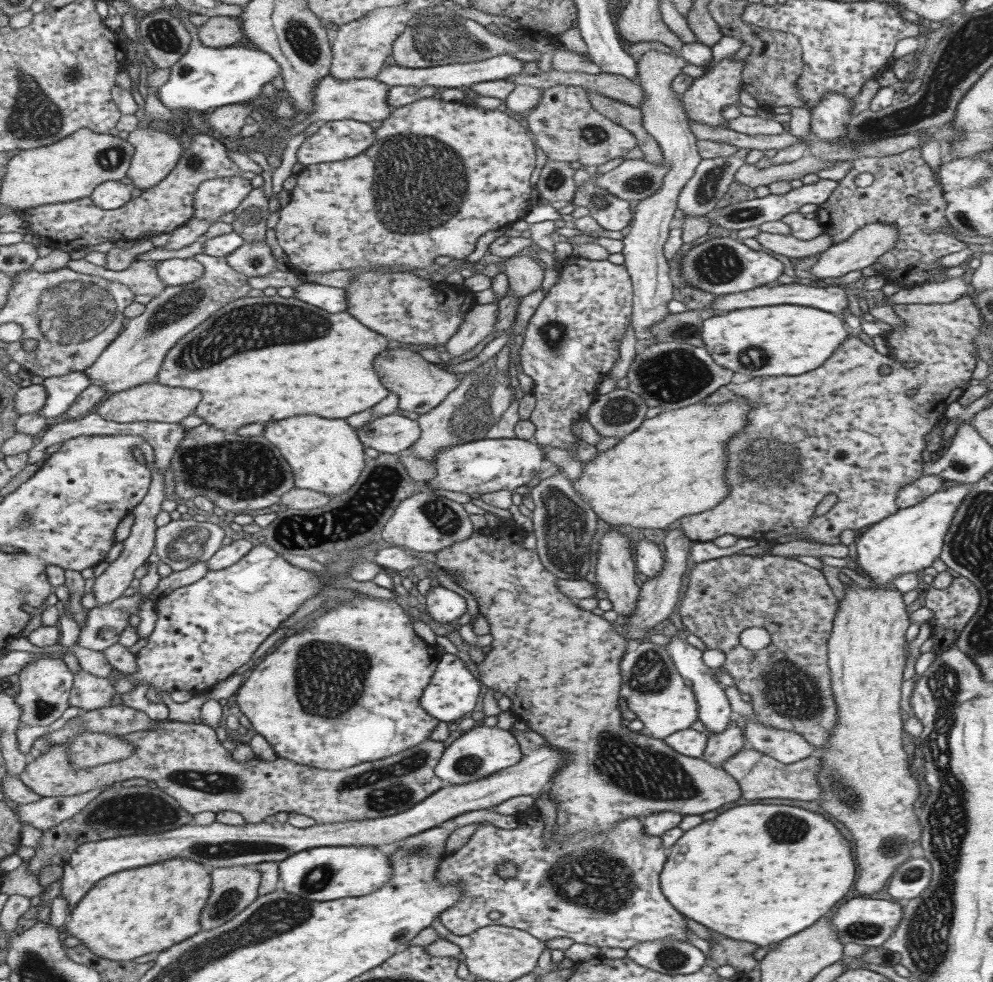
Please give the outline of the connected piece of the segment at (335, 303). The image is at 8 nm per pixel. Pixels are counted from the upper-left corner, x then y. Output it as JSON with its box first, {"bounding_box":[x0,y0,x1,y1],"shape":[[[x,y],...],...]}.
{"bounding_box":[294,283,348,314],"shape":[[[304,283],[295,288],[294,297],[332,314],[348,310],[347,292],[342,288],[318,283]]]}

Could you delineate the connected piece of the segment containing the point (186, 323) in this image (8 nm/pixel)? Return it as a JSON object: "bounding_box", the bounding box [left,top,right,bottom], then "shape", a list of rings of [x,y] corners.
{"bounding_box":[83,253,253,399],"shape":[[[198,253],[194,258],[203,264],[204,274],[196,282],[167,287],[162,294],[154,297],[147,303],[140,316],[126,321],[120,334],[105,348],[95,364],[83,370],[89,376],[92,385],[105,388],[104,399],[114,392],[153,381],[164,358],[177,340],[187,335],[225,304],[253,293],[248,284],[248,277],[236,272],[227,263],[226,256],[215,257]]]}

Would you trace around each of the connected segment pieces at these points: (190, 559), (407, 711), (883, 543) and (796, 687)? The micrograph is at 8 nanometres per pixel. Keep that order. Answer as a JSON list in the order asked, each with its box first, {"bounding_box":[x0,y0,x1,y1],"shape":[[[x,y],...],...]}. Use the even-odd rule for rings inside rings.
[{"bounding_box":[154,519,226,571],"shape":[[[178,519],[156,529],[154,554],[160,557],[160,563],[170,566],[172,571],[182,571],[200,561],[208,561],[222,545],[226,534],[224,528],[217,525],[215,520],[198,522],[198,520]]]},{"bounding_box":[234,594,441,770],"shape":[[[359,594],[359,596],[356,595],[346,602],[348,603],[340,603],[334,609],[330,609],[326,614],[320,616],[318,620],[310,622],[308,626],[304,626],[300,630],[300,634],[294,634],[294,636],[286,638],[284,643],[280,644],[274,652],[268,654],[251,671],[248,679],[243,682],[234,695],[241,714],[244,714],[251,722],[256,734],[261,734],[266,738],[278,757],[303,764],[304,766],[321,768],[322,770],[344,770],[363,762],[372,762],[373,760],[394,756],[407,748],[412,748],[428,740],[432,734],[432,730],[438,726],[439,722],[437,718],[430,716],[419,702],[441,659],[437,647],[426,643],[421,637],[415,634],[412,616],[398,603],[394,603],[394,600],[373,598]]]},{"bounding_box":[854,483,974,586],"shape":[[[958,483],[946,486],[926,499],[908,508],[899,509],[881,522],[870,525],[857,541],[857,555],[854,558],[862,573],[868,575],[878,586],[890,584],[896,576],[919,574],[934,565],[944,546],[944,539],[952,519],[964,497],[973,489],[974,484]]]},{"bounding_box":[678,555,839,758],"shape":[[[731,555],[726,557],[720,557],[713,560],[708,560],[702,563],[697,563],[696,566],[690,570],[688,574],[688,590],[684,594],[684,598],[680,600],[678,605],[680,606],[678,615],[682,617],[684,626],[688,628],[688,631],[694,636],[698,636],[700,640],[705,644],[705,648],[712,650],[717,648],[725,654],[725,662],[723,668],[727,670],[727,673],[734,679],[735,688],[743,694],[750,695],[752,699],[751,705],[753,706],[754,718],[757,722],[761,722],[766,726],[772,726],[779,728],[780,730],[790,730],[801,734],[806,742],[809,742],[815,748],[815,756],[820,758],[823,754],[823,748],[827,744],[827,739],[833,733],[833,728],[837,725],[837,702],[832,696],[832,688],[830,688],[831,674],[828,666],[828,653],[827,644],[832,632],[833,622],[836,618],[836,612],[838,608],[839,600],[834,596],[832,588],[828,585],[828,582],[821,572],[816,568],[810,568],[798,560],[790,557],[780,557],[772,555],[764,556],[739,556]],[[748,627],[762,627],[766,629],[771,635],[771,643],[762,650],[748,650],[739,641],[739,636],[747,630]]]}]

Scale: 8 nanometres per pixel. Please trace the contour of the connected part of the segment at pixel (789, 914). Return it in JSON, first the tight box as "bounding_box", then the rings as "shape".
{"bounding_box":[659,804,856,948],"shape":[[[752,804],[752,806],[730,808],[730,810],[722,812],[716,820],[702,822],[700,826],[684,832],[684,836],[670,847],[670,856],[668,856],[664,863],[659,881],[663,895],[679,913],[682,912],[682,916],[687,916],[690,920],[695,920],[708,929],[719,932],[729,939],[754,943],[759,948],[786,940],[790,936],[797,935],[799,932],[806,930],[808,926],[811,927],[814,922],[818,922],[822,918],[822,914],[828,914],[832,910],[832,906],[850,892],[854,878],[856,878],[856,864],[854,864],[854,858],[852,858],[850,842],[824,816],[820,816],[816,812],[810,812],[810,810],[801,807],[790,805]]]}

